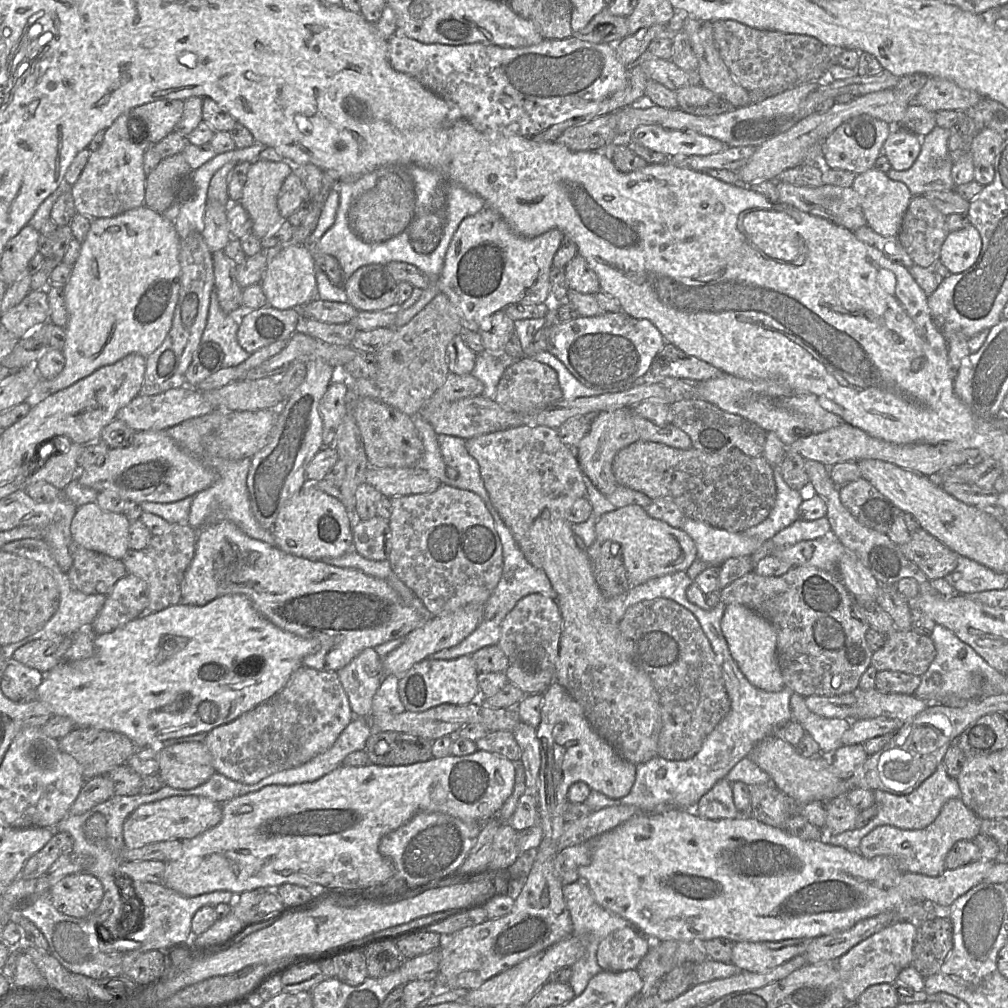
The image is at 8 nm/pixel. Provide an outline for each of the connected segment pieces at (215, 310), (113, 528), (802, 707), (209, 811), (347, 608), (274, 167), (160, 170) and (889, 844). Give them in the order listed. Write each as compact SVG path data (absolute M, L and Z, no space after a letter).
M212 291L207 324L201 339L215 342L221 347L224 353L223 368L236 367L250 356L237 339L242 313L242 309L229 314L224 313L219 306L215 291Z
M90 503L78 508L70 531L72 540L82 547L122 559L129 549L130 523L123 514L108 512Z
M793 693L790 699L792 720L802 725L806 733L813 736L820 747L820 754L829 755L841 747L843 734L851 727L851 720L825 718L811 712L805 698Z
M189 795L171 796L143 804L131 813L123 824L126 848L139 848L147 844L168 840L190 840L216 826L222 819L222 804L208 798Z
M224 520L208 524L198 532L195 554L184 574L180 603L202 606L211 600L226 594L242 594L246 596L250 599L257 612L275 626L296 636L316 641L318 643L317 649L305 656L302 664L304 667L321 671L337 672L345 667L364 649L374 649L374 647L390 640L405 638L411 631L424 622L421 615L414 608L403 602L398 593L389 585L387 580L369 576L357 569L338 567L322 561L311 561L309 559L288 554L275 545L267 544L263 541L249 537L233 522Z
M256 160L251 163L247 179L242 190L239 204L249 214L252 220L252 234L263 240L270 237L275 230L287 219L283 218L277 206L277 199L284 180L293 172L285 160L282 162Z
M181 153L161 159L156 168L146 175L145 205L163 213L176 202L178 184L191 172Z
M960 798L949 799L937 818L926 828L906 830L891 825L874 828L860 842L860 854L866 858L887 856L900 873L917 873L939 876L945 868L945 860L951 848L960 840L973 840L980 834L982 819L968 808Z

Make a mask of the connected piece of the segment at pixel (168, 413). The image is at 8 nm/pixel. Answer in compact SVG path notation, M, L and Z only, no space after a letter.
M185 386L157 395L145 396L139 394L117 412L115 419L125 422L135 432L158 431L171 428L186 420L200 417L216 410L205 399L201 391Z

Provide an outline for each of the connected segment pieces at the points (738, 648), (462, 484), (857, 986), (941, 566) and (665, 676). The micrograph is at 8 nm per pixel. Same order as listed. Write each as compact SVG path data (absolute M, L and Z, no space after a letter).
M739 604L725 606L721 630L731 656L747 680L766 692L779 692L785 688L777 660L777 634L774 627L763 617Z
M438 435L437 439L445 465L458 471L457 478L450 479L449 484L477 494L492 516L487 503L488 492L484 486L479 465L467 451L465 439L449 435Z
M897 922L861 941L836 960L841 986L848 1003L857 1002L870 986L894 984L897 981L900 972L911 964L916 933L917 927L911 922Z
M921 527L900 549L930 580L945 578L958 564L959 555Z
M656 598L628 607L618 627L623 638L630 643L631 662L649 676L658 694L661 728L657 755L668 760L692 758L731 707L715 653L698 620L688 609L675 601Z

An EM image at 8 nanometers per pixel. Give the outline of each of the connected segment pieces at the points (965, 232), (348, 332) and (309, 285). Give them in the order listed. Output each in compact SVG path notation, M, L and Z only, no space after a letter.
M969 224L961 230L948 233L941 247L939 260L951 274L959 274L975 264L981 247L979 232Z
M301 316L297 330L326 343L339 346L350 346L358 331L351 323L330 324L313 319L303 319Z
M280 244L266 251L267 267L260 281L268 305L280 309L302 308L319 299L316 281L316 263L309 250L303 245Z

